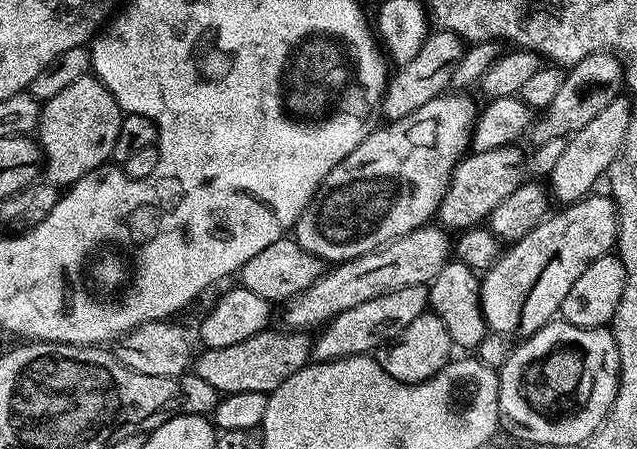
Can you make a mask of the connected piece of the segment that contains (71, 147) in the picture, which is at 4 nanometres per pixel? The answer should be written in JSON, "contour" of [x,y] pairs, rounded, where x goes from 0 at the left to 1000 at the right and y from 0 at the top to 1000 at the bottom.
{"contour":[[[148,167],[108,185],[102,203],[66,227],[58,321],[71,352],[72,401],[88,416],[110,416],[140,381],[157,374],[166,361],[162,356],[174,350],[177,318],[184,318],[188,258],[177,212]]]}

